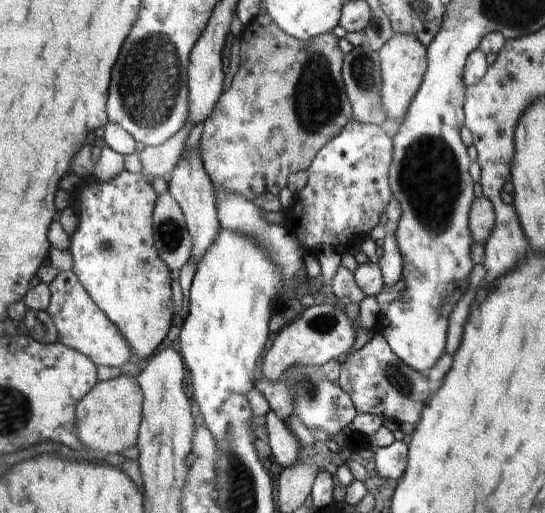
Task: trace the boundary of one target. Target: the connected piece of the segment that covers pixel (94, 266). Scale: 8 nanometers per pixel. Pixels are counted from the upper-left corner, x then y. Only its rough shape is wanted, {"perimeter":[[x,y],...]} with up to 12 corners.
{"perimeter":[[145,174],[76,186],[68,250],[138,361],[174,335]]}

